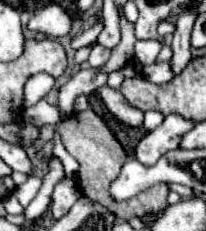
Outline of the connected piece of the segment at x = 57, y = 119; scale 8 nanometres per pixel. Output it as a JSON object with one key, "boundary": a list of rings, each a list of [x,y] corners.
{"boundary":[[[43,99],[36,105],[24,110],[23,122],[32,123],[37,127],[42,127],[46,124],[57,125],[61,122],[61,116],[57,109],[56,106],[50,105]]]}

